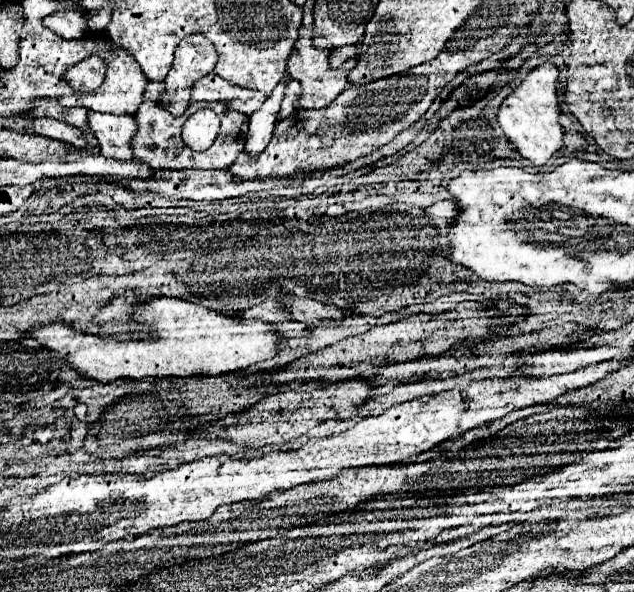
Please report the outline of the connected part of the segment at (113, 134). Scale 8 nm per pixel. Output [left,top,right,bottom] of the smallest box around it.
[88,111,136,161]

